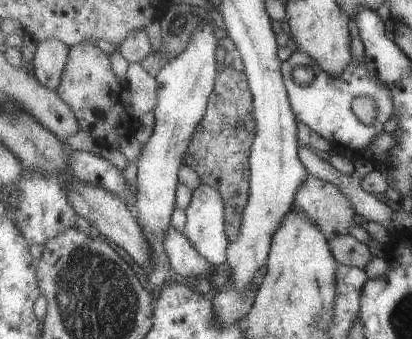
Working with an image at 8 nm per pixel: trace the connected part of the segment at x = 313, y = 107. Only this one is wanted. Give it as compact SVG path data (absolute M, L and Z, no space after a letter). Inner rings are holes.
M294 52L292 57L284 63L283 66L285 81L290 93L291 103L294 112L300 122L307 124L311 130L316 131L319 135L327 139L333 146L333 150L346 158L351 159L354 163L360 159L368 159L366 150L376 142L376 138L380 134L386 132L386 124L388 120L394 117L396 105L394 102L394 94L390 92L390 88L382 86L376 80L376 74L370 72L370 66L365 57L364 60L354 60L350 64L350 68L344 72L341 77L333 78L324 72L324 68L320 66L320 62L316 58L312 58L310 54L302 54ZM298 66L308 66L316 70L316 80L312 86L302 86L294 80L294 72L298 70ZM361 96L371 96L378 102L380 108L380 116L376 120L376 124L368 126L364 124L358 114L354 112L354 101Z

